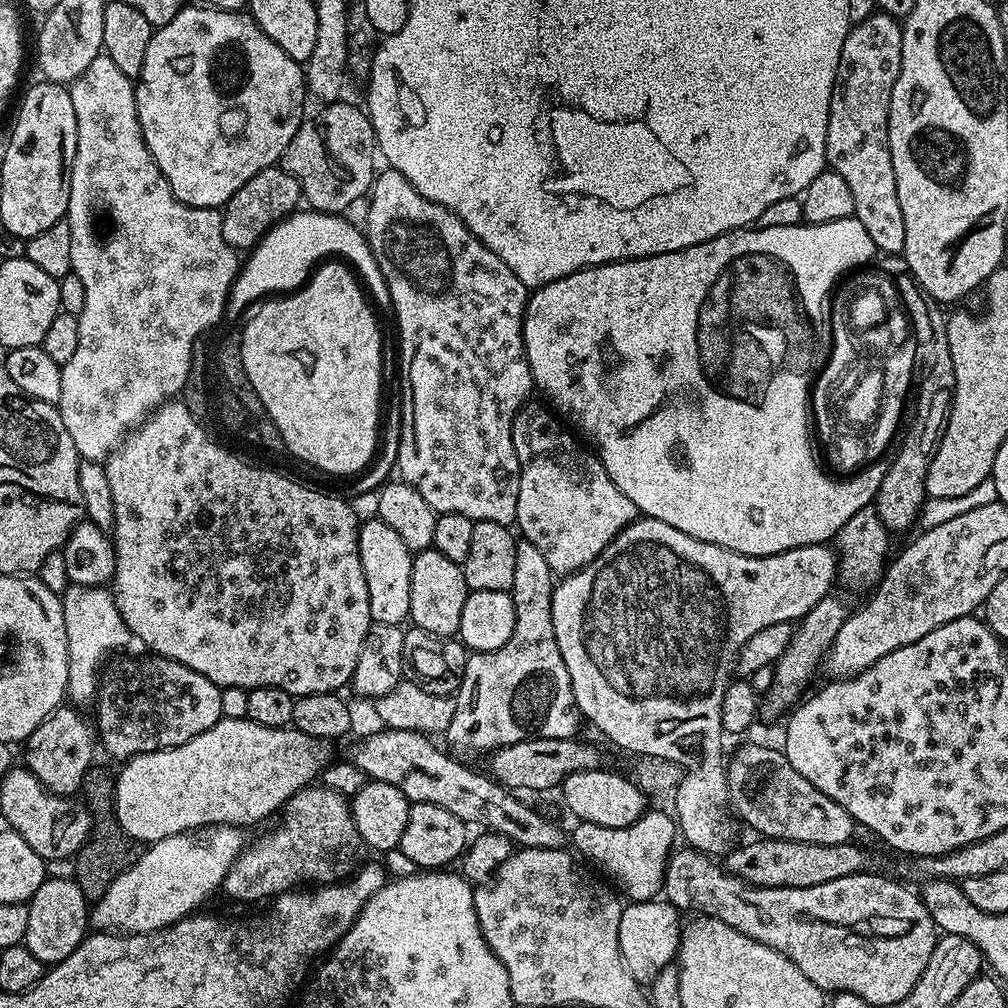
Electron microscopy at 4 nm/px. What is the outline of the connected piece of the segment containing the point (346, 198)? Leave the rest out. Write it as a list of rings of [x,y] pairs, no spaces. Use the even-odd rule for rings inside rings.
[[[343,102],[325,103],[317,116],[309,115],[300,125],[298,134],[290,138],[290,146],[286,146],[282,157],[282,167],[289,172],[300,187],[303,203],[309,209],[321,214],[344,214],[355,200],[363,201],[369,195],[377,175],[376,160],[378,149],[376,135],[372,129],[372,120],[363,107],[355,108],[352,104]]]

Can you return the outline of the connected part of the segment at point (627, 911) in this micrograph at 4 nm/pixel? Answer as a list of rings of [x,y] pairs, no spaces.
[[[663,898],[628,902],[621,907],[618,918],[618,946],[624,959],[624,966],[635,980],[651,982],[661,970],[669,967],[677,959],[682,931],[680,916],[678,909]]]

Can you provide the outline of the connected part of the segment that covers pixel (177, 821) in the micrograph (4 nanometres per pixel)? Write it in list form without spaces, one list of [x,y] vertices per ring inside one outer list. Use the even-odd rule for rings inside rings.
[[[222,718],[210,726],[210,730],[198,734],[198,738],[182,742],[182,746],[138,754],[123,761],[121,768],[124,769],[117,771],[114,776],[116,817],[122,830],[141,842],[188,834],[205,826],[256,824],[271,812],[279,813],[293,796],[309,787],[315,781],[312,779],[315,776],[317,779],[323,773],[330,763],[328,748],[325,741],[302,734],[291,726],[271,728],[258,726],[258,722],[249,719]]]

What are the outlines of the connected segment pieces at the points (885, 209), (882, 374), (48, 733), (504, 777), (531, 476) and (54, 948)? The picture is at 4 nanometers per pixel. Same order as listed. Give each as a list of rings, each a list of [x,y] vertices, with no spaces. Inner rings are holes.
[[[876,10],[865,21],[853,24],[842,46],[838,62],[838,74],[832,87],[830,114],[826,126],[826,164],[829,169],[842,174],[846,186],[854,194],[854,217],[862,222],[870,242],[874,242],[877,253],[903,253],[906,242],[906,222],[902,222],[902,206],[898,206],[898,182],[894,182],[894,158],[890,158],[888,119],[890,98],[894,94],[894,82],[898,82],[902,62],[902,24],[897,17],[887,16]]]
[[[868,270],[849,275],[831,297],[832,351],[828,353],[828,361],[814,381],[810,397],[810,416],[814,421],[814,432],[818,437],[823,459],[829,469],[837,468],[832,470],[840,474],[857,466],[879,461],[883,457],[880,455],[887,450],[896,427],[897,432],[901,427],[899,414],[904,410],[904,399],[907,396],[909,399],[914,373],[918,368],[912,325],[908,322],[904,305],[900,303],[900,292],[896,289],[895,279],[884,272],[864,271]],[[866,378],[878,378],[878,392],[862,388],[862,382]],[[864,394],[878,394],[872,406],[874,412],[864,422],[852,422],[848,408],[842,406],[842,402],[850,402],[852,396]],[[840,414],[848,418],[848,424],[856,424],[856,432],[852,432],[854,426],[846,426],[846,420],[840,420]]]
[[[61,706],[48,715],[42,726],[38,726],[38,730],[34,730],[34,734],[30,734],[23,745],[23,748],[25,747],[24,756],[22,752],[23,763],[36,775],[38,782],[42,782],[42,786],[46,786],[56,796],[71,797],[79,793],[84,783],[84,775],[93,767],[92,755],[95,754],[96,748],[98,752],[98,733],[90,723],[89,717],[87,720],[84,715],[85,713],[75,706]]]
[[[541,736],[535,740],[523,740],[507,744],[505,748],[498,748],[491,753],[490,760],[492,760],[490,775],[493,780],[509,790],[525,788],[528,792],[544,792],[547,788],[559,789],[570,774],[594,770],[602,764],[599,750],[592,744],[583,744],[580,738],[567,740]]]
[[[535,402],[525,404],[523,408],[518,409],[512,423],[514,450],[520,463],[518,514],[515,527],[518,532],[520,528],[519,535],[523,539],[538,546],[552,573],[563,578],[586,567],[594,558],[598,558],[600,551],[610,546],[610,542],[624,527],[638,519],[638,513],[634,502],[630,502],[630,498],[626,498],[626,494],[622,494],[622,490],[614,486],[610,474],[606,474],[606,466],[602,466],[595,451],[588,449],[587,452],[567,432],[569,429],[543,403],[541,404]]]
[[[60,876],[54,877],[53,880],[52,877],[45,878],[42,886],[38,886],[32,899],[28,901],[27,906],[30,910],[30,919],[26,926],[26,938],[23,945],[30,950],[30,954],[34,954],[34,958],[38,958],[46,966],[61,964],[66,958],[70,958],[70,954],[74,954],[74,950],[78,950],[84,937],[89,935],[90,901],[84,897],[75,879],[63,880]]]

